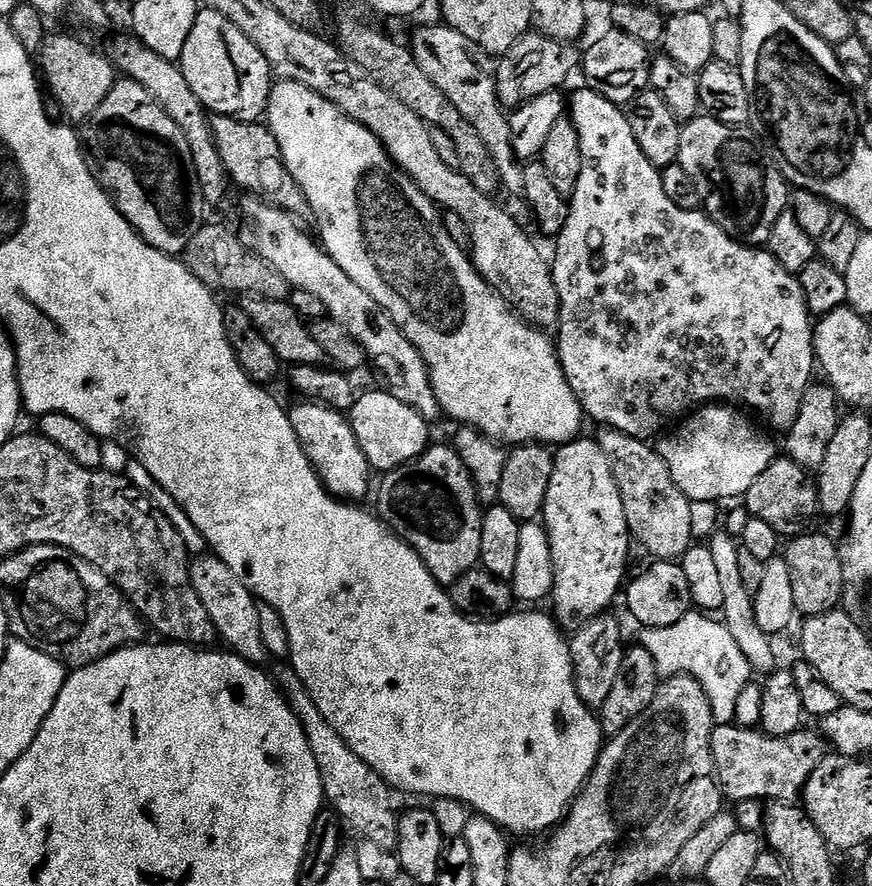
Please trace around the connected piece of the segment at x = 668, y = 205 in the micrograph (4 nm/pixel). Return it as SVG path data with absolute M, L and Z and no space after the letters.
M580 86L580 89L578 89L573 96L570 96L570 119L574 122L574 126L578 130L578 138L584 151L582 154L582 178L578 178L578 186L570 198L570 218L566 222L562 234L555 237L556 257L553 255L550 263L552 265L554 286L558 290L558 298L560 299L560 326L558 329L558 335L560 335L560 340L558 336L560 365L566 374L566 378L570 382L570 386L576 392L578 402L584 407L585 413L587 413L591 419L593 416L598 422L597 425L617 428L619 432L625 432L628 436L652 438L655 432L661 431L660 433L663 433L665 431L663 428L666 427L667 424L673 423L672 425L675 425L685 414L691 413L701 406L707 406L717 402L727 402L732 406L743 406L745 409L753 408L754 411L761 412L761 414L780 431L780 434L787 433L788 428L794 426L794 418L798 418L798 410L802 406L808 385L813 383L814 376L812 376L812 371L817 371L818 368L816 351L814 350L814 342L812 341L814 317L806 306L806 298L802 294L802 286L800 285L799 279L797 279L793 273L787 272L767 250L761 250L759 247L749 246L740 243L739 240L733 240L731 236L728 236L712 221L711 216L705 214L703 211L691 212L690 210L682 210L678 206L674 206L674 202L670 202L670 198L666 198L666 190L662 190L661 169L655 168L650 162L650 158L646 158L646 154L642 154L642 146L638 146L638 138L634 138L634 130L630 130L630 122L628 121L627 115L622 111L621 105L602 98L602 94L598 94L592 88Z

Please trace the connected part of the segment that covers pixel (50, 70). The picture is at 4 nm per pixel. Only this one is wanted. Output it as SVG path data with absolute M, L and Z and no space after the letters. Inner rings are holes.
M49 35L38 53L38 68L42 73L43 83L60 99L60 104L80 122L87 121L89 116L102 106L106 94L115 86L118 69L111 59L100 52L95 52L84 40L76 36Z

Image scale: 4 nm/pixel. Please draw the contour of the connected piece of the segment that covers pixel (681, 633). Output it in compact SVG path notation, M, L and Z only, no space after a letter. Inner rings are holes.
M693 610L682 618L682 622L674 622L674 626L665 628L649 628L639 633L639 643L646 649L656 663L661 677L693 676L706 690L706 698L710 698L710 706L717 724L731 724L735 721L734 709L738 703L738 694L754 676L754 669L748 663L746 654L738 650L738 642L734 642L734 634L719 619Z

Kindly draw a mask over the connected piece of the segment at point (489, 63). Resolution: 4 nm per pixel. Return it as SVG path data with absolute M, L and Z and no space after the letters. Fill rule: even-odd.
M443 22L432 24L429 28L420 28L410 39L410 47L418 66L462 110L466 118L470 118L474 130L482 134L482 142L490 146L490 154L496 163L496 169L500 171L500 183L503 191L512 196L523 198L526 194L526 178L524 169L518 163L514 154L514 142L510 134L509 113L506 111L496 93L496 66L497 61L488 53L482 51L466 34L449 28Z

